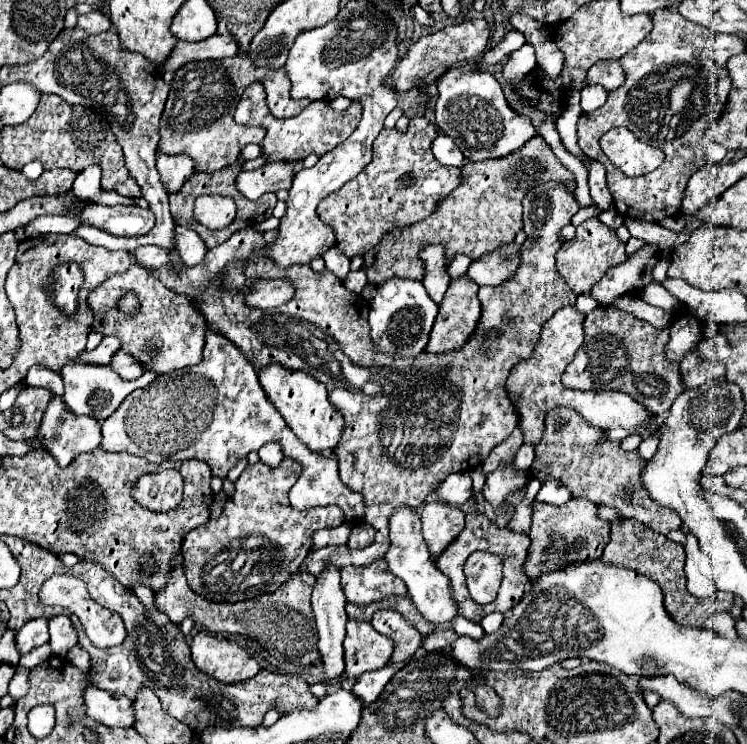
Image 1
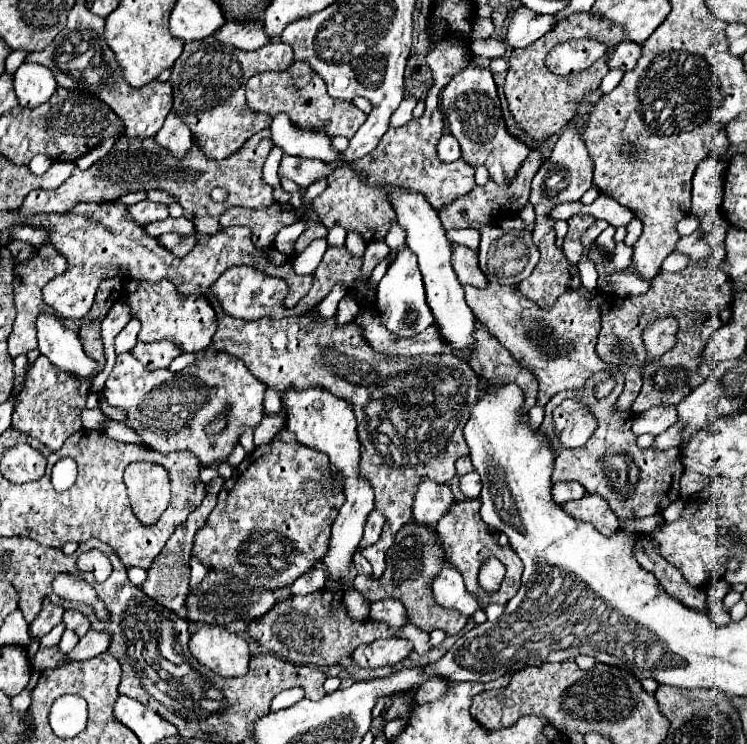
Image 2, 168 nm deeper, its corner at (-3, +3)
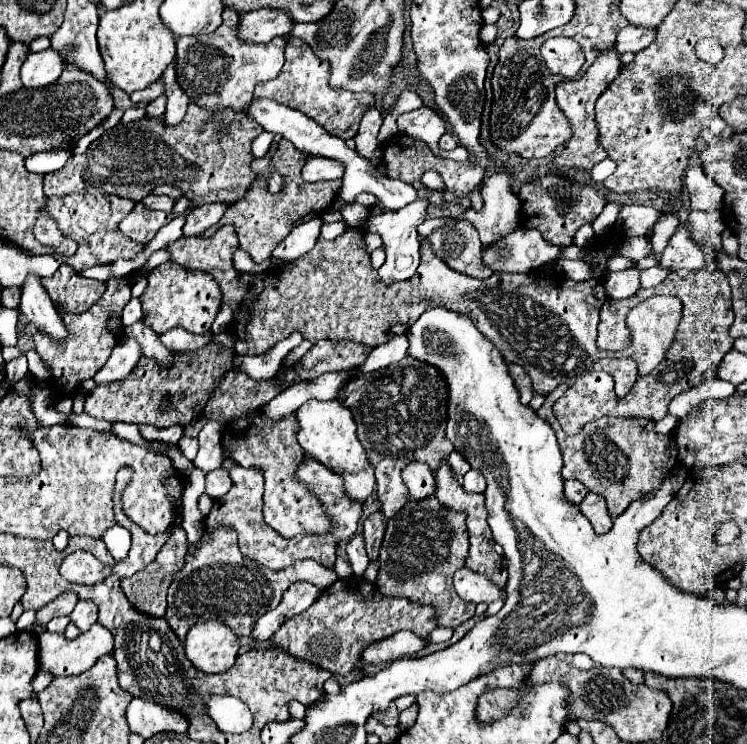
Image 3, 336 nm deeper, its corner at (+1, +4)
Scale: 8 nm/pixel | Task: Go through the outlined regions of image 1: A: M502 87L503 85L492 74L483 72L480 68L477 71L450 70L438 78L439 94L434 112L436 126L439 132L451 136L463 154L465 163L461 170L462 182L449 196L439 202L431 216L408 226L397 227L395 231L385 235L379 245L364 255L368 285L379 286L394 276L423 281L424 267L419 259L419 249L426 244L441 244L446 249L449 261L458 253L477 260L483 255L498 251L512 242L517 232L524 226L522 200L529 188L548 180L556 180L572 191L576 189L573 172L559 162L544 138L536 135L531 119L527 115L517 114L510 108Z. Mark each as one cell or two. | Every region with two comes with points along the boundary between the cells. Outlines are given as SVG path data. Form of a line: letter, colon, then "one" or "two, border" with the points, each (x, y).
A: two, border (536, 135), (533, 135), (517, 150), (502, 157), (478, 161), (465, 160)

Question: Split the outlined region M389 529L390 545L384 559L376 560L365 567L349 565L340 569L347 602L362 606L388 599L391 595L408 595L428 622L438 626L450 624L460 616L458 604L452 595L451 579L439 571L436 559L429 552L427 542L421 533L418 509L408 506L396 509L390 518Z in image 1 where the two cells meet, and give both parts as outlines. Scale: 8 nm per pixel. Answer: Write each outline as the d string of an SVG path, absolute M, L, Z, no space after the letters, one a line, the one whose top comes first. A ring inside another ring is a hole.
M408 506L396 509L390 518L389 529L390 545L388 545L388 552L384 556L389 570L403 580L408 596L413 599L424 619L438 626L450 624L460 616L458 604L452 595L451 579L439 571L436 559L429 552L427 542L421 533L418 509L408 508Z
M384 559L373 564L344 566L340 569L344 596L348 603L364 604L384 600L391 595L408 595L407 588L398 576L391 573Z

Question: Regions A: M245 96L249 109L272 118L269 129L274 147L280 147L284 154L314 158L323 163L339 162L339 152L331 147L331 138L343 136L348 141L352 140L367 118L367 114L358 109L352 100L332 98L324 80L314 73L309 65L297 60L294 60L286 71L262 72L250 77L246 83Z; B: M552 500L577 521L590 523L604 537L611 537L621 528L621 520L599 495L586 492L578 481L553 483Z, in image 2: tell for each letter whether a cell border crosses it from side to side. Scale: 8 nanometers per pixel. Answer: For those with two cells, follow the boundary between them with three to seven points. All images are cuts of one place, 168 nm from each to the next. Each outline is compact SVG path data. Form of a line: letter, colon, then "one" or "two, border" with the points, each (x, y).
A: two, border (272, 118), (283, 112), (297, 128), (305, 131), (321, 131), (330, 138)
B: two, border (587, 492), (579, 498), (565, 500), (560, 504)

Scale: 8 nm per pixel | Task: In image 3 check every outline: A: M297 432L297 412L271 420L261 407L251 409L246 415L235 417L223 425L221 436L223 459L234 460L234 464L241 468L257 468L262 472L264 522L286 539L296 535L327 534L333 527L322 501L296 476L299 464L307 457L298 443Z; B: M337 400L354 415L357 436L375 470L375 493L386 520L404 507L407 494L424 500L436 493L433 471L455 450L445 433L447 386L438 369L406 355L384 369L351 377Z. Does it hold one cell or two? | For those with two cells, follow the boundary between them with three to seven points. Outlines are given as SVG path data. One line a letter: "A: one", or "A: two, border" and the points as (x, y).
A: one
B: two, border (433, 470), (421, 460), (408, 461), (401, 468), (399, 474), (409, 493)

